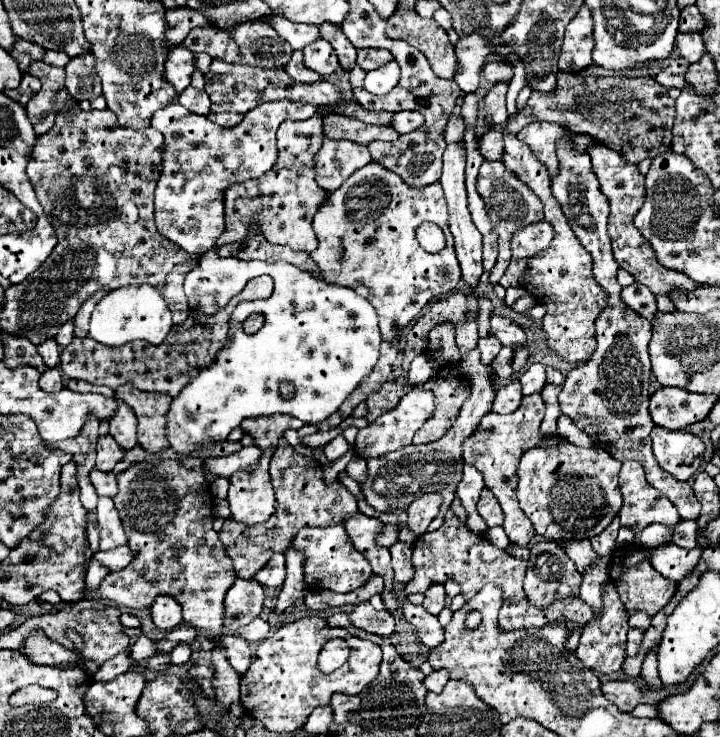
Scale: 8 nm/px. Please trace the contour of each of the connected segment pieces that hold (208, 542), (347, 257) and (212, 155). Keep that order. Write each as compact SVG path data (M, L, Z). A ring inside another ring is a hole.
M192 456L180 460L162 460L160 470L148 462L130 466L126 472L118 474L118 494L114 496L114 504L120 512L120 518L124 520L128 546L136 552L136 558L126 568L108 574L98 588L98 596L126 608L150 608L156 596L172 596L182 606L186 624L200 628L212 638L220 638L224 628L224 596L234 584L236 572L232 560L224 556L224 546L218 540L218 534L212 530L214 498L210 496L206 478L202 474L202 460Z
M366 164L360 172L352 174L344 188L332 192L324 206L314 216L314 230L318 236L318 248L310 254L312 260L320 266L322 274L330 284L340 284L356 290L364 296L378 312L380 332L386 342L394 342L400 338L400 332L414 322L420 312L428 306L428 302L436 296L452 292L460 282L460 266L456 260L456 252L452 248L452 234L448 228L448 206L444 200L444 192L440 184L430 184L428 188L408 188L400 176L380 168L380 164ZM420 222L434 222L446 234L446 246L438 254L430 254L422 250L414 232Z
M276 100L268 104L260 104L244 116L244 120L234 128L222 128L210 122L206 116L192 116L180 104L168 104L158 110L150 118L150 126L154 126L164 136L164 156L162 156L162 174L156 186L156 228L170 242L178 244L184 252L204 254L214 248L216 238L224 232L224 188L234 182L246 182L250 178L262 176L276 162L276 128L282 120L302 120L316 114L318 108L312 104L292 104L290 100Z

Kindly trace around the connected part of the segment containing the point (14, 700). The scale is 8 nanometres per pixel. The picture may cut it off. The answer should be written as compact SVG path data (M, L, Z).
M33 684L16 691L10 697L9 703L13 707L20 707L26 704L50 702L57 696L58 693L55 690Z

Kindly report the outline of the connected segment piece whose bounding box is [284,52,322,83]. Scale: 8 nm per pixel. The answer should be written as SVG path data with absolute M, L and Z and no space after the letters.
M294 52L292 58L290 58L290 62L288 62L288 66L286 66L284 70L286 70L296 82L300 83L313 83L322 79L318 73L308 70L308 68L304 66L304 62L302 62L302 52Z

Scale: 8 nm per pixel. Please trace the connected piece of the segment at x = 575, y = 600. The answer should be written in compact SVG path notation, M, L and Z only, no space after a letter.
M452 510L446 512L442 528L438 528L436 532L426 532L414 542L412 562L414 562L416 574L410 580L410 584L404 588L406 594L426 592L428 586L432 584L456 580L460 584L460 594L468 602L474 598L474 594L480 592L484 584L488 582L496 584L502 590L502 600L504 600L504 606L500 608L500 618L498 618L498 628L502 632L520 630L520 628L540 628L548 622L562 622L568 628L568 632L574 632L576 628L584 628L592 618L592 610L578 596L572 596L572 600L562 600L560 604L546 610L532 608L532 604L528 604L528 598L524 596L524 590L522 590L526 562L510 556L506 550L498 550L486 536L470 532L466 524L454 516Z

